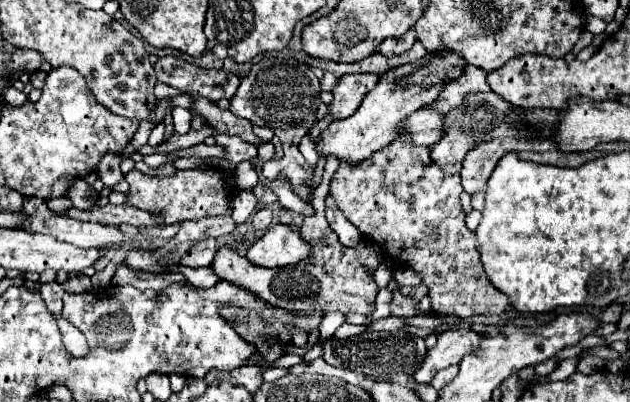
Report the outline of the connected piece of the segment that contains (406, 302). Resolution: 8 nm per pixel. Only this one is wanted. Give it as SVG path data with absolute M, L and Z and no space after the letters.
M392 279L388 283L388 289L394 291L394 299L392 299L392 315L410 319L410 317L418 317L418 301L412 295L402 295L398 293L398 285Z

